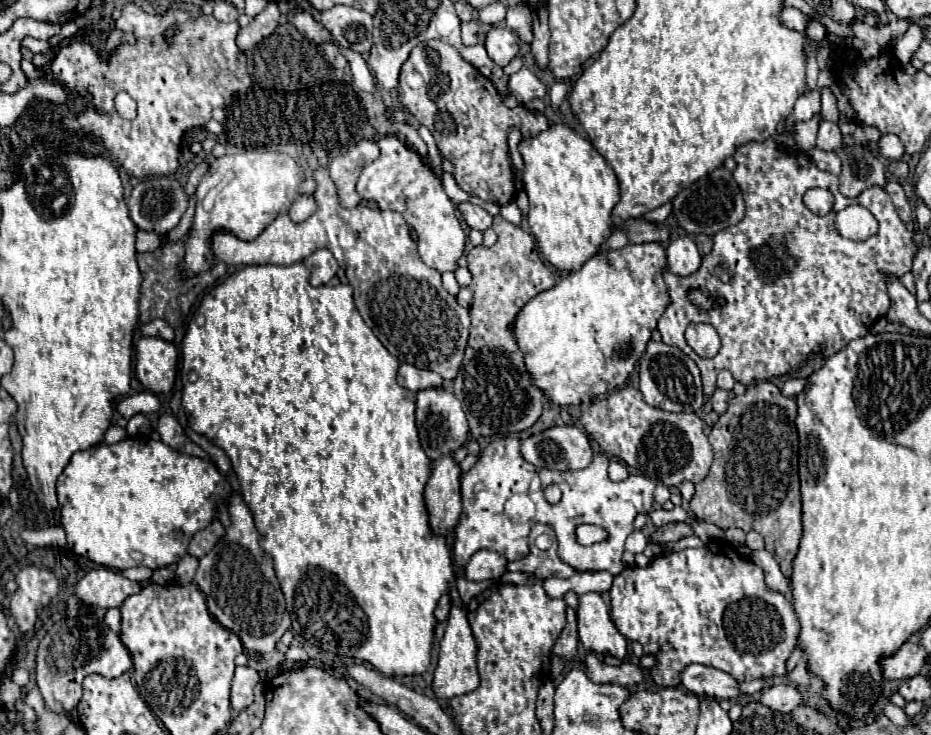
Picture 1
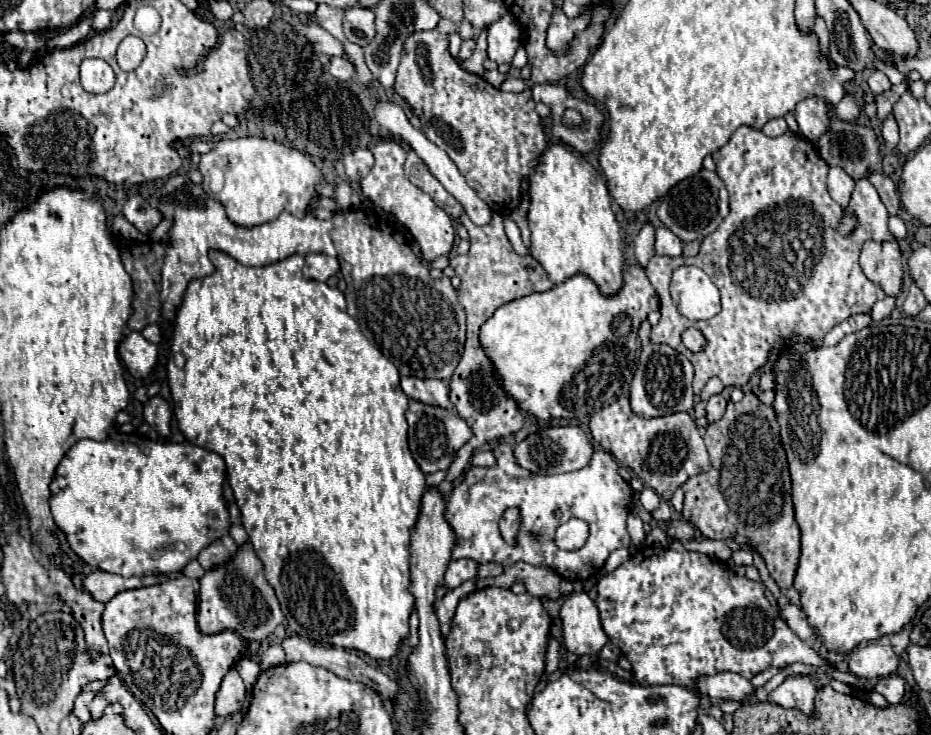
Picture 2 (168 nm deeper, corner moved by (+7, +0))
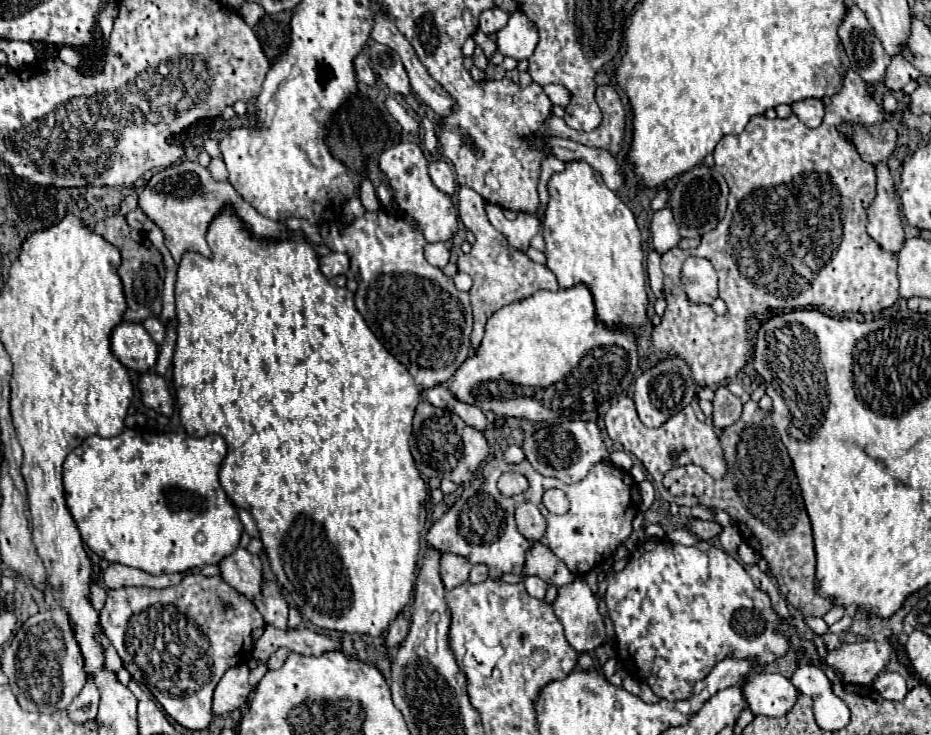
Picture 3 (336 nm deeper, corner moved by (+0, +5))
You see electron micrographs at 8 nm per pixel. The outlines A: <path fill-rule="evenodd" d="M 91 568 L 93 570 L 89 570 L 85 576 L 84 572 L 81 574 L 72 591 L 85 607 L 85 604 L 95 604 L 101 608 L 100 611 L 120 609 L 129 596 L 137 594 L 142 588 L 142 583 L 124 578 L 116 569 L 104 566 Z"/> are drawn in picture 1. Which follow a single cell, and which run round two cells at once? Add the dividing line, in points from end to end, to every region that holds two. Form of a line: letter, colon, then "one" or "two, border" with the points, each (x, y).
A: one

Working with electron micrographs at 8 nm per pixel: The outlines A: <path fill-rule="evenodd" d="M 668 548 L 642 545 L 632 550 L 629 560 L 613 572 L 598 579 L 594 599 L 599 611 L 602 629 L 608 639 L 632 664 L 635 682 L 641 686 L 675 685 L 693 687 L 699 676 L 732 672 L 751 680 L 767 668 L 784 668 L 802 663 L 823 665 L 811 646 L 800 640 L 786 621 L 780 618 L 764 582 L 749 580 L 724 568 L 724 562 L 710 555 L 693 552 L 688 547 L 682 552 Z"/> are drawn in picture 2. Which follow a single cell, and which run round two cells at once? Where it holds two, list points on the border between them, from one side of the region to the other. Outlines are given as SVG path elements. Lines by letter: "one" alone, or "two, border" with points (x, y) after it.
A: one

